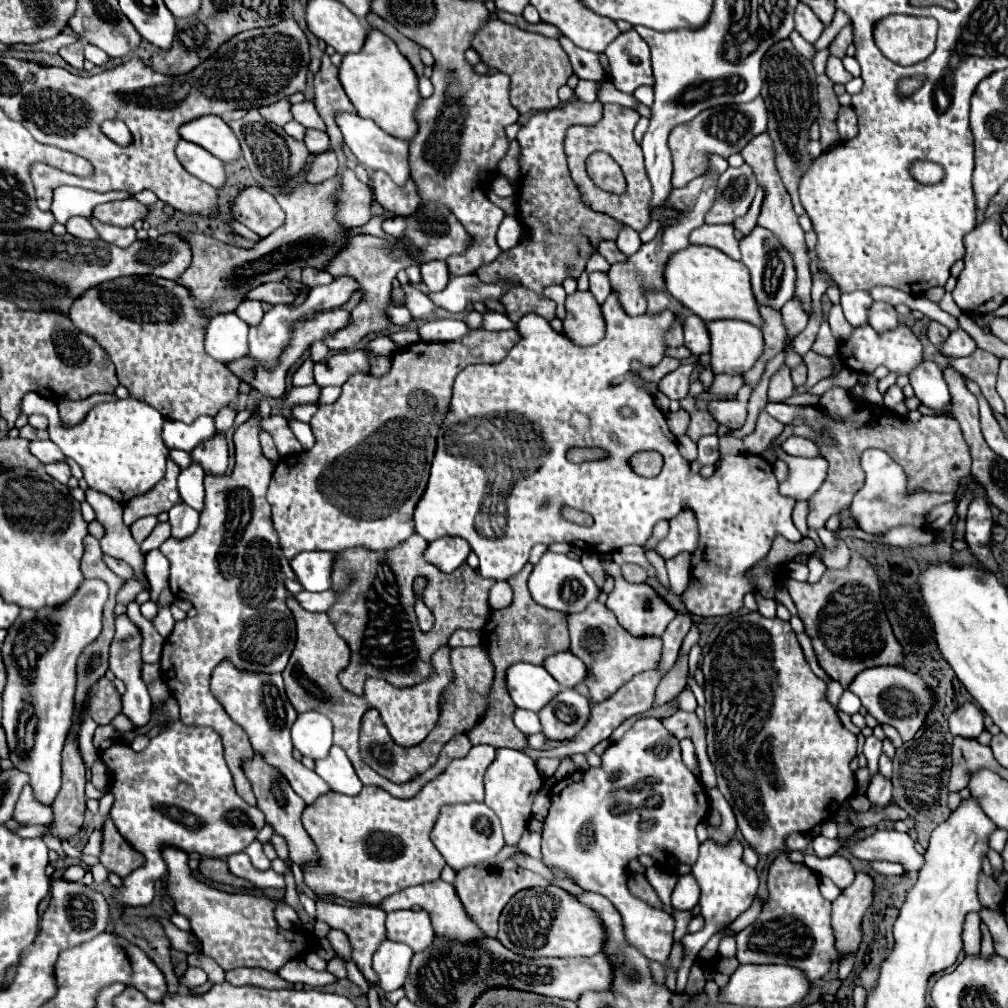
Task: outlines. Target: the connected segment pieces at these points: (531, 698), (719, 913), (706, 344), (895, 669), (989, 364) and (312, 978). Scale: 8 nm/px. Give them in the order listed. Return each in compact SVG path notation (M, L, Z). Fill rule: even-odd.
M516 662L506 670L506 688L518 708L532 712L538 712L560 692L560 684L542 666L528 662Z
M706 840L700 846L700 856L696 860L696 864L692 866L692 876L698 882L700 888L700 914L704 918L704 928L696 934L686 934L682 938L682 946L684 946L684 960L677 972L675 993L683 993L687 984L690 968L693 965L702 946L722 928L726 928L728 924L732 924L744 910L750 908L756 890L758 890L758 874L754 868L746 866L742 860L742 844L738 840L732 840L728 846L716 846L712 844L712 840Z
M686 316L684 322L684 346L694 354L706 354L710 350L710 340L708 340L708 330L704 320L700 320L698 316Z
M878 666L868 668L848 688L852 694L856 694L862 700L862 706L870 716L878 720L878 724L890 724L894 726L904 742L910 742L914 734L924 728L928 712L934 708L936 698L932 696L930 686L920 680L920 676L900 668L900 666Z
M978 350L974 356L968 356L968 358L948 358L948 360L950 360L950 366L954 370L958 370L964 376L972 378L980 386L982 394L986 396L986 400L994 408L994 412L1004 414L1004 402L1002 402L1002 398L996 392L996 374L998 374L1000 358L996 358L990 352Z
M298 958L288 960L288 964L284 964L276 974L290 984L302 982L302 984L308 984L308 986L326 986L326 984L332 984L336 980L328 972L316 972L316 970L308 968L306 962L298 960Z

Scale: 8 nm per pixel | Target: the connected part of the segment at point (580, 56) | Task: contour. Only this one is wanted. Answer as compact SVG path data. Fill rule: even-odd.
M560 36L560 44L562 48L566 50L570 62L572 62L572 68L574 68L574 74L582 80L606 80L608 74L604 72L602 64L600 64L600 56L598 54L592 54L592 52L584 52L582 48L576 48L576 44L572 44L572 40L568 40L566 36Z

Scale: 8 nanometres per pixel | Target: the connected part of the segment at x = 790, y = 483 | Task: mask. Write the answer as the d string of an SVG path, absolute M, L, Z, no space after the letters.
M770 448L772 454L788 464L788 478L780 482L780 494L794 498L796 501L808 500L820 488L825 480L828 462L824 458L804 458L790 456L782 450Z

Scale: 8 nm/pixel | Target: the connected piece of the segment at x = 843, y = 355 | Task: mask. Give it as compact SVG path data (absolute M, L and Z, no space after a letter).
M864 324L860 328L854 328L850 338L846 338L844 342L840 342L838 346L838 356L842 360L842 364L854 372L864 372L864 374L872 374L876 370L876 366L886 366L888 370L896 372L896 374L908 374L920 360L922 360L922 344L920 340L912 334L912 330L904 324L878 334L870 324Z

